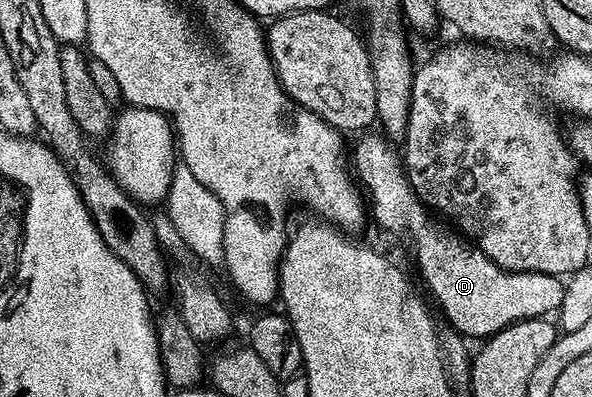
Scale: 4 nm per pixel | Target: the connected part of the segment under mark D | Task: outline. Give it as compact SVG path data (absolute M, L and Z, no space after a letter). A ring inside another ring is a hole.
M371 134L362 135L360 137L362 140L351 148L351 168L355 173L355 179L367 193L367 204L371 209L372 219L373 216L377 219L377 224L383 231L406 240L413 247L413 256L417 259L418 270L421 271L421 280L429 287L428 295L431 300L433 295L432 303L434 305L437 303L441 307L442 314L449 319L448 327L452 331L460 332L466 338L472 336L488 338L520 320L536 320L556 313L561 307L565 293L565 280L562 277L542 272L509 272L506 268L491 262L491 258L487 258L487 254L483 254L483 250L479 250L472 240L462 236L426 208L425 201L417 197L405 174L398 149L396 152L393 149L396 147L384 135L369 135Z

